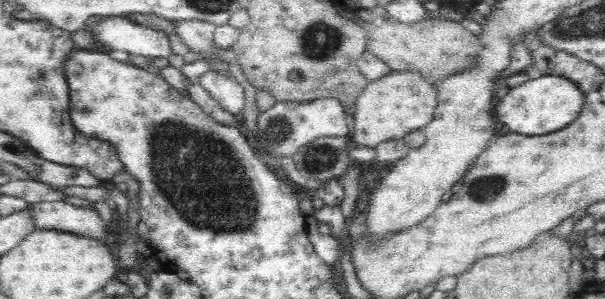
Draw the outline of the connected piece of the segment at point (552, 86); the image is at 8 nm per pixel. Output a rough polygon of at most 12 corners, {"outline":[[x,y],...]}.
{"outline":[[544,75],[506,90],[493,116],[540,137],[573,122],[575,82]]}

